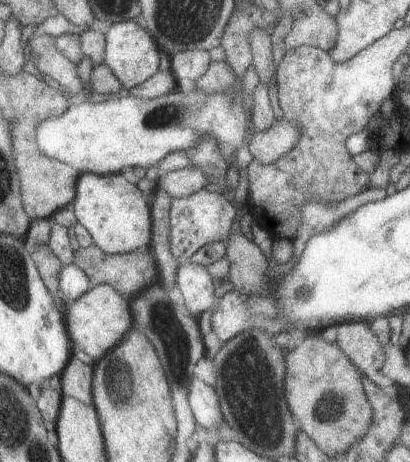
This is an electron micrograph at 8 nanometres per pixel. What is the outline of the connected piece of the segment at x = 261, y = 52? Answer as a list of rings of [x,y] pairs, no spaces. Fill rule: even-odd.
[[[253,30],[251,32],[251,54],[253,54],[253,68],[257,70],[257,76],[263,86],[269,88],[269,84],[275,80],[275,70],[273,66],[273,44],[271,44],[271,34],[263,30]]]

